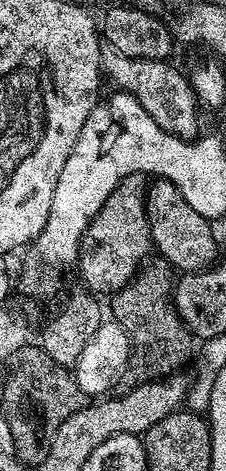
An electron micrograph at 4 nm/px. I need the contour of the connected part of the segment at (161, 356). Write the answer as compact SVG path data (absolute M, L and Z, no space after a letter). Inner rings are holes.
M154 259L135 273L134 280L109 298L113 320L124 327L126 334L134 336L133 370L137 375L146 371L145 376L150 379L169 377L185 370L185 365L189 366L195 356L196 338L174 310L175 284L176 273L170 262Z

